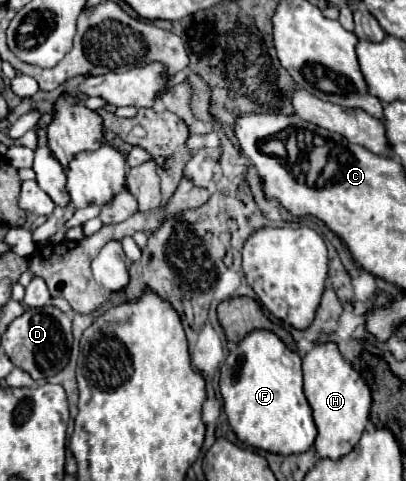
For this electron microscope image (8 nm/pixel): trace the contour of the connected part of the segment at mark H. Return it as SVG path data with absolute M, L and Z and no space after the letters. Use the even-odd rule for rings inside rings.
M317 343L303 359L303 391L313 409L313 421L317 425L315 451L321 459L345 457L361 439L369 421L371 393L361 375L341 357L335 343Z

